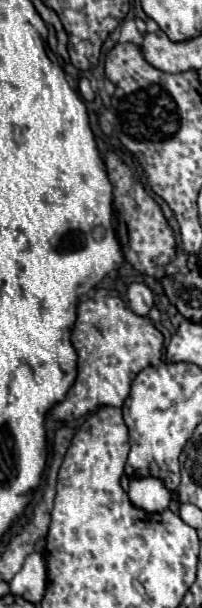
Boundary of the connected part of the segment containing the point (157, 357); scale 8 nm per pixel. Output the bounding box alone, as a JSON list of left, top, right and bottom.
[49,290,163,422]

